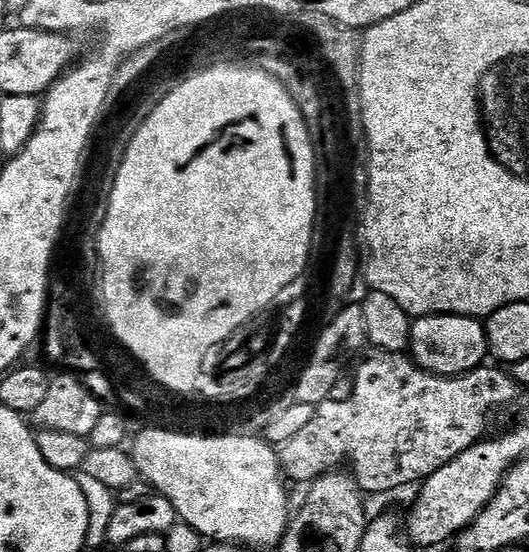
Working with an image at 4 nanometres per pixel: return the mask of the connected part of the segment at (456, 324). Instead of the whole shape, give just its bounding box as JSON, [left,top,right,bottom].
[408,314,487,374]

